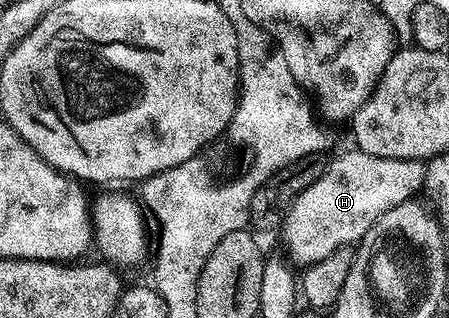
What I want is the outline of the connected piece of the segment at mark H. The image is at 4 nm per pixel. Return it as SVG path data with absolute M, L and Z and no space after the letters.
M356 149L343 152L338 159L330 158L323 177L319 177L315 185L307 185L307 189L295 197L291 209L285 214L283 232L285 231L285 245L289 249L288 258L297 265L310 265L335 253L335 249L360 243L367 229L371 229L371 225L375 225L383 213L395 209L395 205L403 205L403 201L414 198L418 194L417 190L426 186L426 170L427 163L423 159L371 157Z

